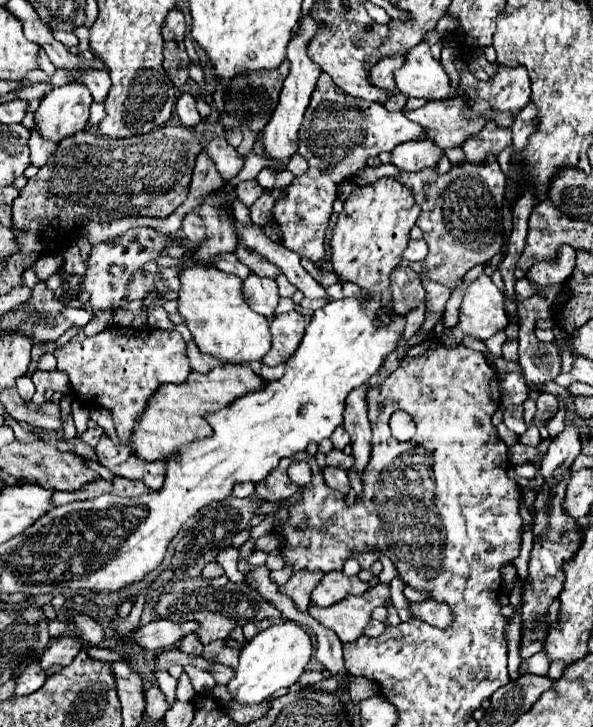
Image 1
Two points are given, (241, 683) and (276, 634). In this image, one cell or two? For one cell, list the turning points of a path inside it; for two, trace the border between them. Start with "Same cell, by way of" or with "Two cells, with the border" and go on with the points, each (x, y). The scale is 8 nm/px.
Same cell, by way of (282, 642)

